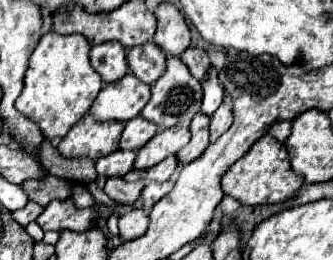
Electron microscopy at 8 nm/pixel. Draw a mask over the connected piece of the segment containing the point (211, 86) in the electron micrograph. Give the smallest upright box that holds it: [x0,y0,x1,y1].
[202,66,224,114]

